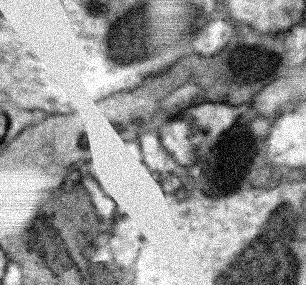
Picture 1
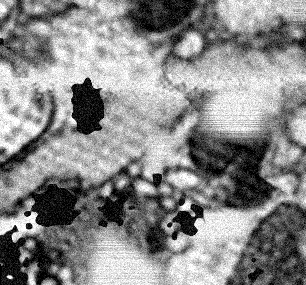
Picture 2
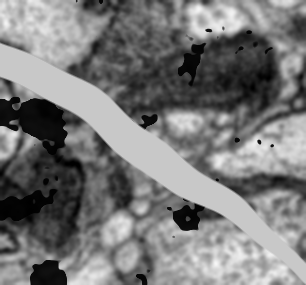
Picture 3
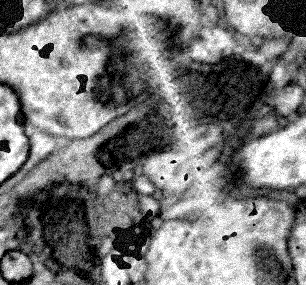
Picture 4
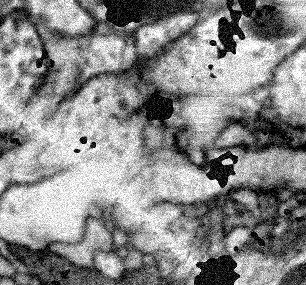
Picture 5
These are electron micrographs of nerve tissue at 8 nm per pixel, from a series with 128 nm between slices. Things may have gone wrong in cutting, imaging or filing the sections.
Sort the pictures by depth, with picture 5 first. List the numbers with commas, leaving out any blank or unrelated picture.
5, 2, 1, 4, 3

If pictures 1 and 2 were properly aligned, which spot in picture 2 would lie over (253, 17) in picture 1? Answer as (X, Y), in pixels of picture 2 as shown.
(228, 7)

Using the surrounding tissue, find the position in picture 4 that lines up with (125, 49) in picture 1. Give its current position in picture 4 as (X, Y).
(142, 76)

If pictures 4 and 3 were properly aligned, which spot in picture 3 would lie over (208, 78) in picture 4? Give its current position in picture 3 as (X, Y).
(232, 64)

